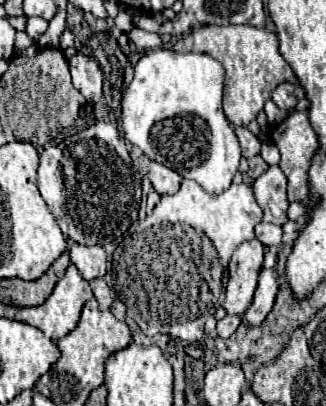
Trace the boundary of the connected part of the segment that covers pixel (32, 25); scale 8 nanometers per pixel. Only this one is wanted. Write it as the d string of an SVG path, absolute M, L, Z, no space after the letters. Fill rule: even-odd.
M29 17L29 19L27 19L27 25L25 25L25 31L27 31L27 35L29 35L31 39L39 39L39 37L47 31L47 25L49 25L49 23L45 23L45 19Z

